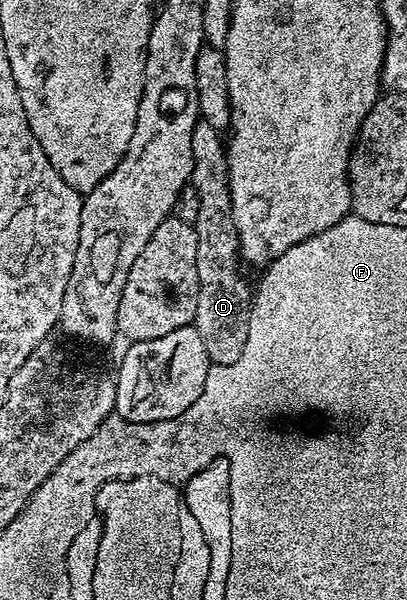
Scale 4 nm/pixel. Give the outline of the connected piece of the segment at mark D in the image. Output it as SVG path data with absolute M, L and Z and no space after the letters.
M198 121L192 139L194 166L190 181L191 191L198 198L198 218L194 221L198 238L198 310L194 326L206 342L206 354L212 364L238 362L242 346L246 346L248 319L252 309L253 289L240 273L242 257L234 226L232 194L228 181L228 154L221 129L210 122Z

